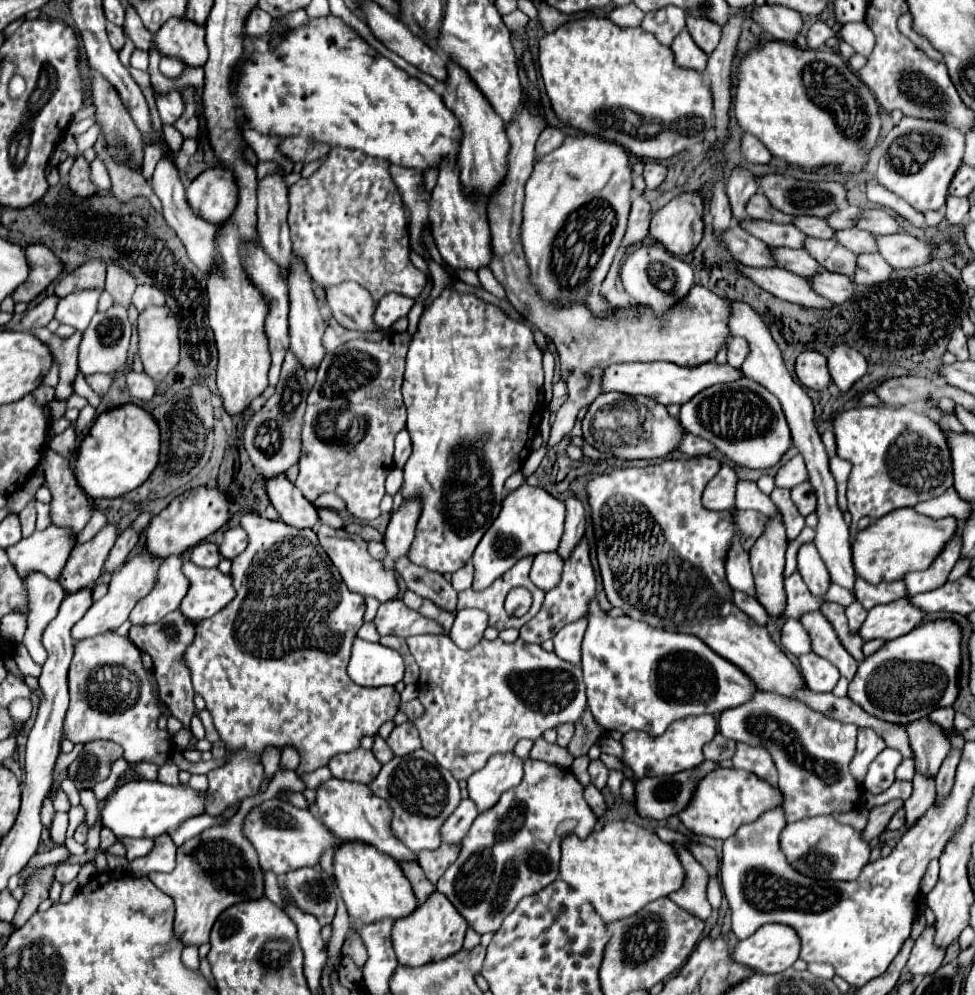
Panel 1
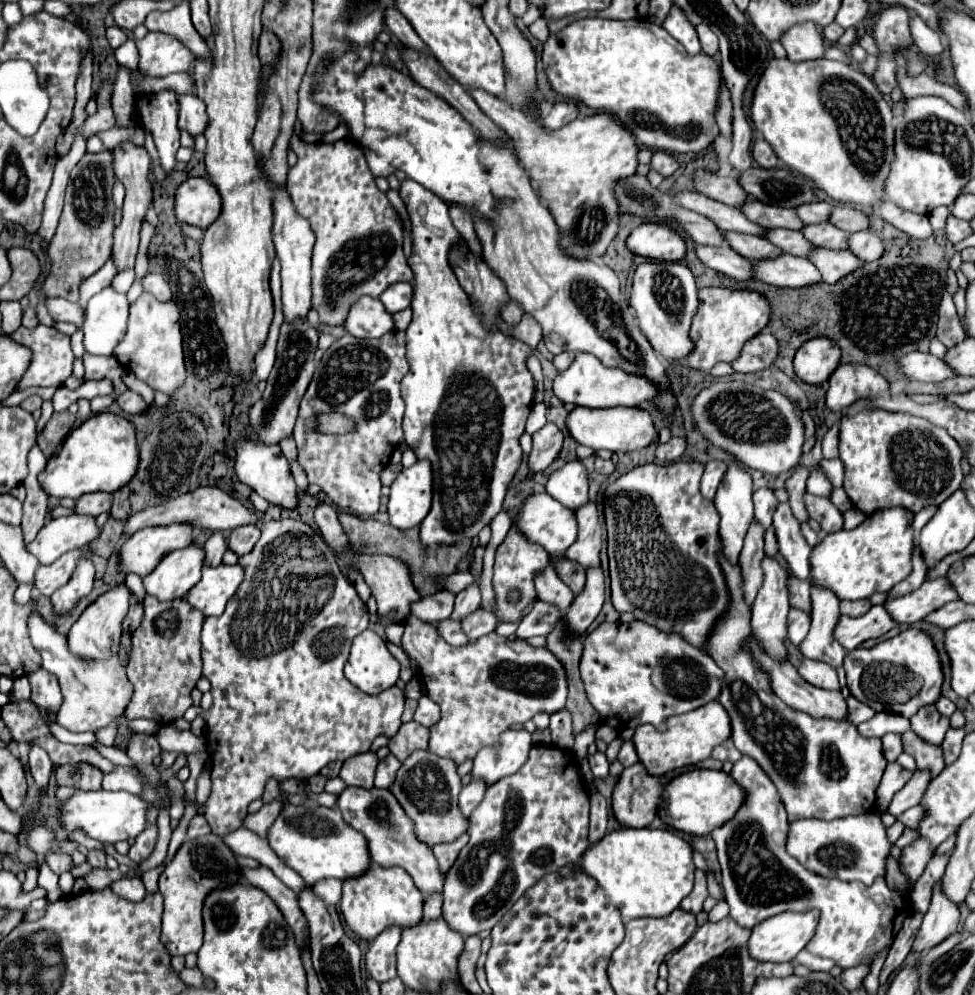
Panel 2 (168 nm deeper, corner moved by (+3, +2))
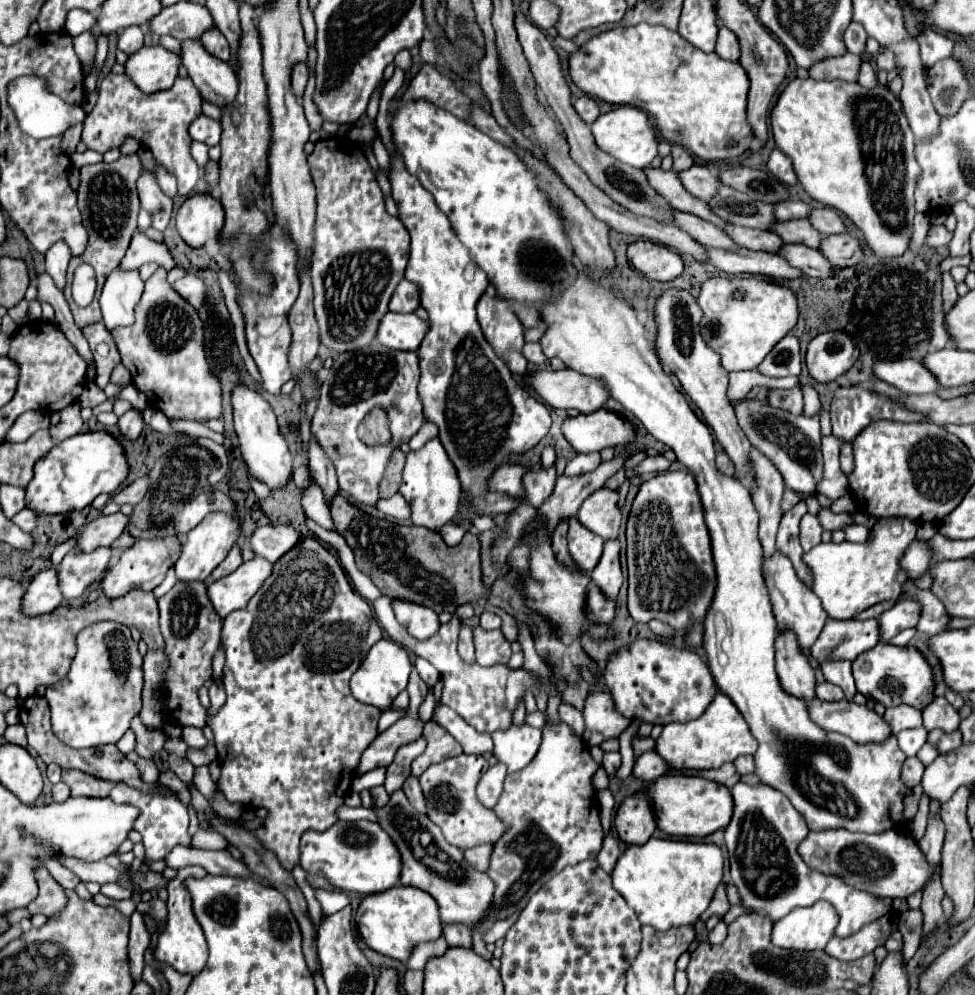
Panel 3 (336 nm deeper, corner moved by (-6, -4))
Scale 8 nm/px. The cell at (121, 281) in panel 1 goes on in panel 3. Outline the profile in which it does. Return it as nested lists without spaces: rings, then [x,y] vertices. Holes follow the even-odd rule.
[[[141,171],[137,179],[137,193],[141,199],[141,207],[151,215],[151,227],[157,231],[165,231],[173,213],[173,201],[161,191],[151,171]]]

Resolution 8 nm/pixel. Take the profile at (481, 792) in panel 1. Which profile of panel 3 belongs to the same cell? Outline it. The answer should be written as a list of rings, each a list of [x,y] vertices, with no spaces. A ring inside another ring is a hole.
[[[511,725],[507,731],[495,733],[493,737],[493,757],[507,767],[507,773],[521,771],[535,757],[541,745],[541,731],[531,725],[515,727]]]

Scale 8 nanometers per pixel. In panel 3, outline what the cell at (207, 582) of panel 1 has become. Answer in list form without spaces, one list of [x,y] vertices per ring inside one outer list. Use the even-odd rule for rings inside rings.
[[[255,557],[249,563],[243,563],[237,571],[227,577],[221,577],[207,585],[207,595],[219,617],[227,617],[229,613],[243,609],[251,595],[261,587],[263,579],[271,573],[271,563],[263,557]]]

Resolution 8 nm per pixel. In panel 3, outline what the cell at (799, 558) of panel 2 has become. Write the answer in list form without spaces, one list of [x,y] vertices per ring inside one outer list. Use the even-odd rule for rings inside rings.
[[[805,513],[805,515],[801,517],[801,525],[799,525],[799,529],[801,529],[801,531],[799,531],[801,547],[803,547],[803,551],[807,553],[807,551],[811,551],[811,549],[821,541],[821,533],[823,533],[823,529],[821,529],[817,517],[811,515],[811,513]]]

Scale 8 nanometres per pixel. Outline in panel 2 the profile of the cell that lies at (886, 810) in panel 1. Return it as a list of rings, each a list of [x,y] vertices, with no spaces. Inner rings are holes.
[[[916,769],[914,775],[910,777],[910,781],[894,795],[890,807],[888,807],[888,813],[892,813],[894,817],[902,815],[906,809],[914,807],[914,805],[920,805],[926,789],[928,789],[928,783],[930,783],[930,771],[926,769]]]

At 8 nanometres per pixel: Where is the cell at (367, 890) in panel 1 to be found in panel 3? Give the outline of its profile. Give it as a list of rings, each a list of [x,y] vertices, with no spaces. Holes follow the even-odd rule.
[[[391,887],[387,891],[367,895],[361,899],[357,909],[357,929],[367,947],[387,957],[393,957],[401,963],[407,961],[411,947],[421,941],[433,941],[441,937],[441,919],[439,909],[435,907],[435,899],[417,887]]]

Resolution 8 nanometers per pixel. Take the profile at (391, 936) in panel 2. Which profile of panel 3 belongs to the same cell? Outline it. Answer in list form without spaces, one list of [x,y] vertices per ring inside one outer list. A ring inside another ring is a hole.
[[[443,937],[435,939],[435,941],[427,941],[427,943],[417,943],[411,951],[409,961],[405,963],[405,969],[423,969],[423,963],[427,963],[429,957],[441,955],[447,949],[447,943]]]

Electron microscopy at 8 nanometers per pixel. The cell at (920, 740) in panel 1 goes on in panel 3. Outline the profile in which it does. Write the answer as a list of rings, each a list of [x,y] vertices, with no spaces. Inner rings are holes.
[[[935,697],[935,701],[923,709],[923,727],[927,731],[941,729],[945,733],[951,733],[959,729],[959,723],[959,713],[947,703],[945,697]]]

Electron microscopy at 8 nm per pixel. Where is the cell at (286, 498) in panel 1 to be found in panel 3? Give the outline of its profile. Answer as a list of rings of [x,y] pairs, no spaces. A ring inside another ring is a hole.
[[[241,385],[233,391],[233,417],[239,437],[239,451],[245,461],[247,473],[253,475],[257,481],[265,483],[269,489],[283,489],[293,475],[293,455],[285,439],[279,435],[277,419],[269,403],[259,393]]]

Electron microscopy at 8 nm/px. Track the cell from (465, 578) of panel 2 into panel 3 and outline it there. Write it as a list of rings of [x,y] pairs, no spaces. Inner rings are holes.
[[[487,603],[485,605],[485,609],[489,612],[493,612],[499,615],[502,619],[502,627],[501,630],[508,641],[516,641],[517,640],[517,625],[516,619],[503,611],[501,608],[492,606],[491,604]]]

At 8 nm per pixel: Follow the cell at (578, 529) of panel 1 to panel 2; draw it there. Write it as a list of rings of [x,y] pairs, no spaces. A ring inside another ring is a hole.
[[[574,459],[556,469],[546,483],[546,493],[568,509],[584,505],[588,501],[588,473],[582,461]]]

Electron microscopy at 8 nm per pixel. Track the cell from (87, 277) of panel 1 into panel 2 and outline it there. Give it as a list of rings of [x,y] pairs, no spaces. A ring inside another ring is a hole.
[[[102,151],[98,155],[86,153],[78,165],[70,171],[70,181],[66,189],[64,211],[56,229],[56,235],[48,247],[48,257],[52,261],[50,273],[44,281],[44,293],[48,297],[62,297],[68,301],[78,301],[78,285],[96,273],[112,255],[112,233],[114,233],[114,211],[112,187],[116,183],[114,157],[112,151]]]

